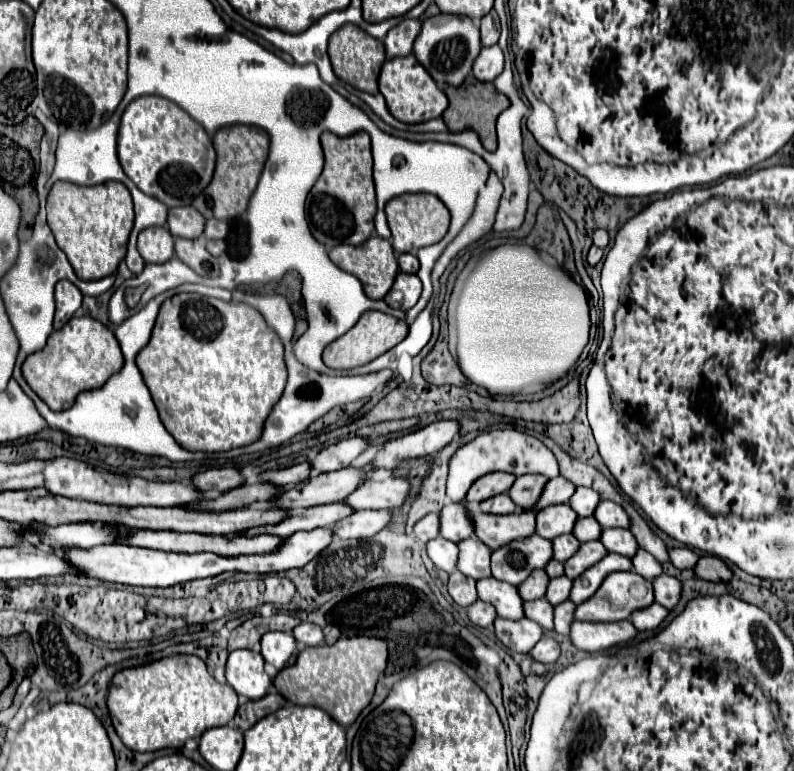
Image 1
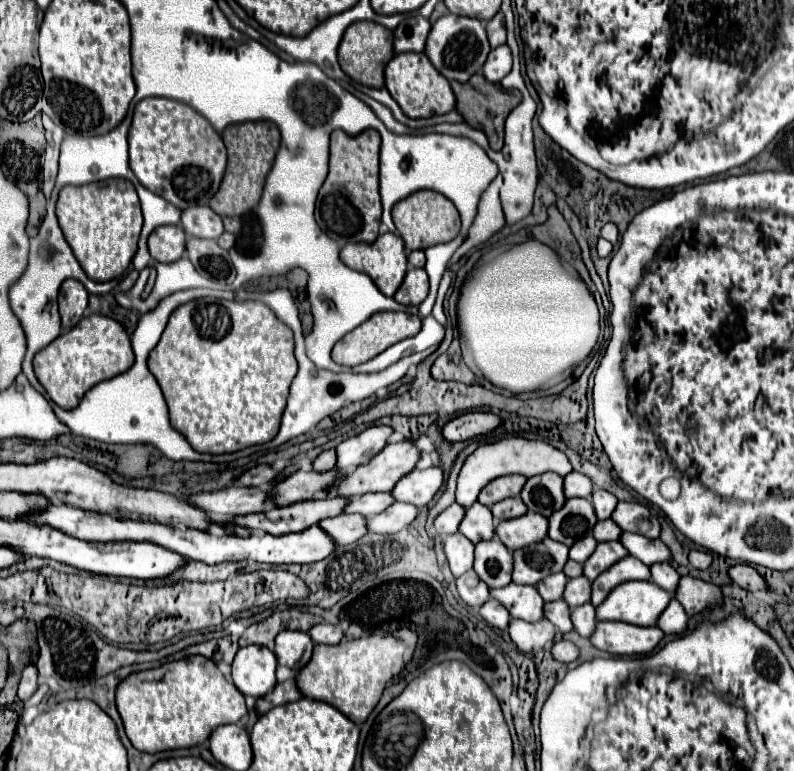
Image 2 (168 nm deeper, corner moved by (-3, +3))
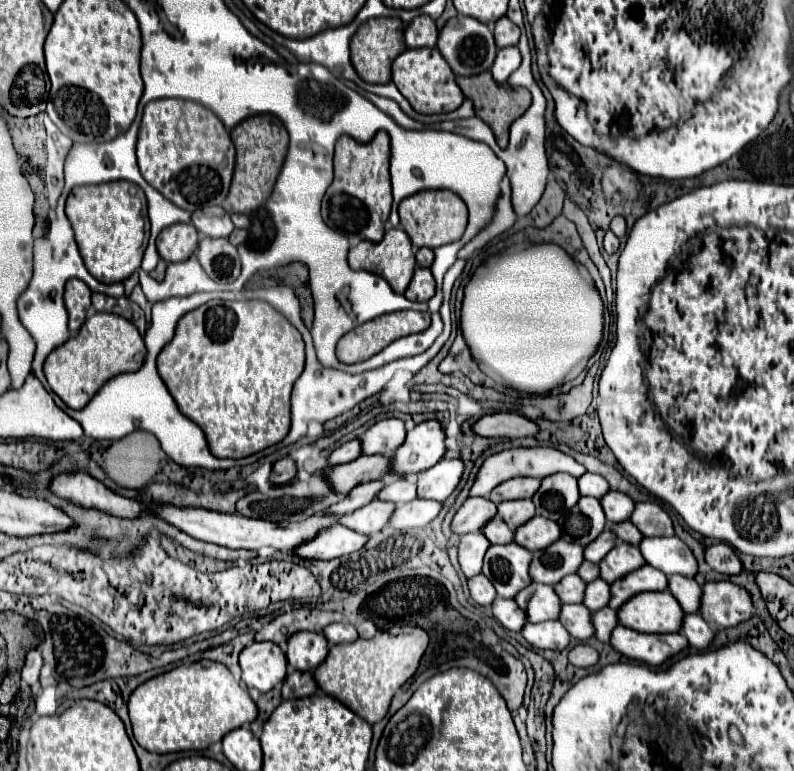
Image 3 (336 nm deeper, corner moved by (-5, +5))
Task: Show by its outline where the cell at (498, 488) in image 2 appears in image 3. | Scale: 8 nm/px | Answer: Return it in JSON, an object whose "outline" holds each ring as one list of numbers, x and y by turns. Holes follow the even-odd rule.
{"outline":[[511,478,503,482,501,486,495,486,489,494,489,500,499,504,505,500,519,500,519,498,531,498,537,492,537,486,541,484,539,478]]}

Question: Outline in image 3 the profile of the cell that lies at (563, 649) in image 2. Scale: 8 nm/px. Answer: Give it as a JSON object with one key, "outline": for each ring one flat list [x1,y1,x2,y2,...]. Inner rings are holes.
{"outline":[[579,644,579,646,575,646,575,648,569,650,569,662,573,666,589,668,589,666,593,666,597,662,597,658,599,658,597,650,591,648,591,646,587,646,587,644]]}

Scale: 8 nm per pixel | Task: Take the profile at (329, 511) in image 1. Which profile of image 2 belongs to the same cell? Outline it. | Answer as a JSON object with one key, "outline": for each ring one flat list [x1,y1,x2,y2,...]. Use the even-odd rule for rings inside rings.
{"outline":[[381,492,381,494,367,494,367,496,357,496,349,502,349,506,345,508,347,514,363,514,367,518,377,516,379,512,383,512,385,508,389,508,395,502,395,498,389,492]]}

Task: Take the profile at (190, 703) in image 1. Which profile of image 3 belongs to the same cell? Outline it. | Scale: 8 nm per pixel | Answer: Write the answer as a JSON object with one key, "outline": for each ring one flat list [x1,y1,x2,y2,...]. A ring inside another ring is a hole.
{"outline":[[199,660,189,666,177,666,165,674,159,674,143,684,139,684,127,702,129,718,133,724,133,738,149,752,167,754,181,750,205,750,209,744,221,742,221,738,233,730,243,726,245,722,253,722,257,718,257,706,249,698,247,690,233,678,227,666,213,660]]}

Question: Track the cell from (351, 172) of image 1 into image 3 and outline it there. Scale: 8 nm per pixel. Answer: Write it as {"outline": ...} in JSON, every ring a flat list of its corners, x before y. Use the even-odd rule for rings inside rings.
{"outline":[[379,130,371,142,357,142,351,136,341,136,335,144,335,178,327,188,321,204,323,220,329,228,343,236,359,236,361,240,379,242,383,238,383,224,391,210,389,184,389,134]]}

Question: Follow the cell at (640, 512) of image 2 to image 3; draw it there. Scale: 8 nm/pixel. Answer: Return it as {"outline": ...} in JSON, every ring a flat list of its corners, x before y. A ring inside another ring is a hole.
{"outline":[[637,502,629,520,643,536,673,536,671,518,657,502]]}

